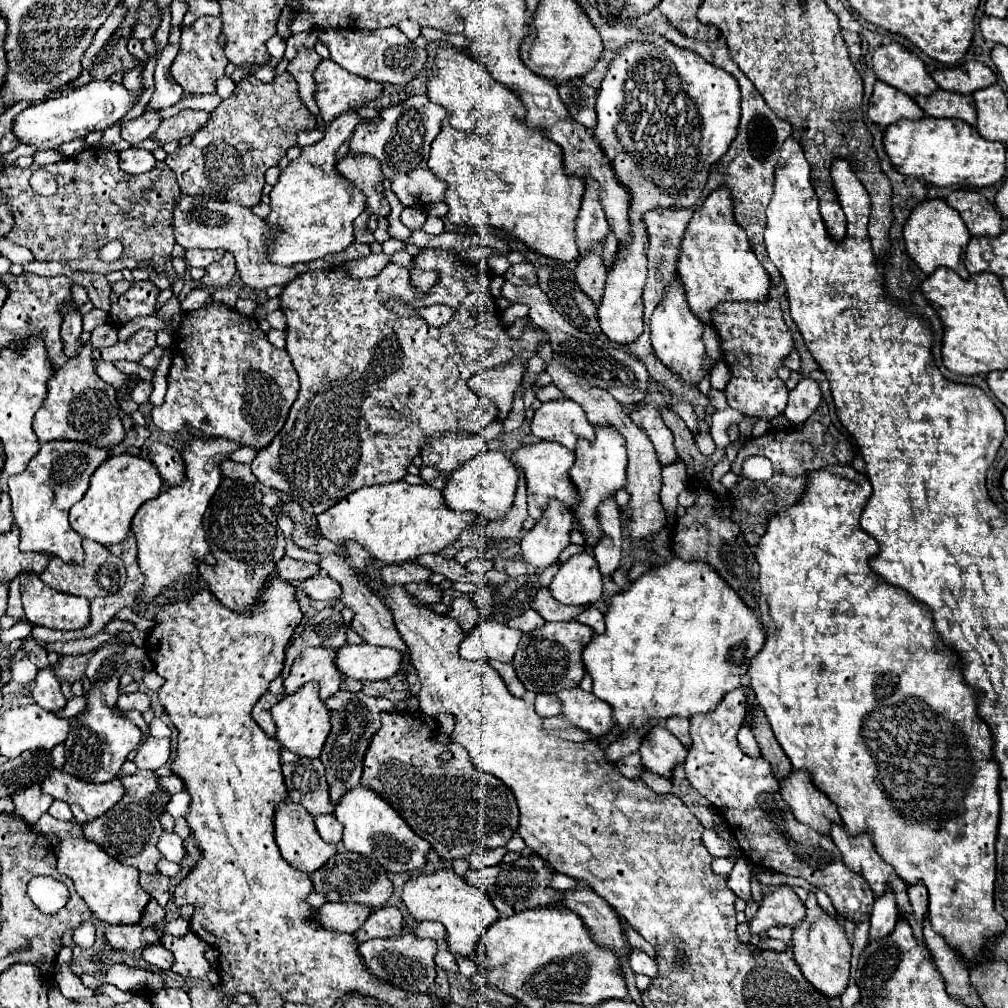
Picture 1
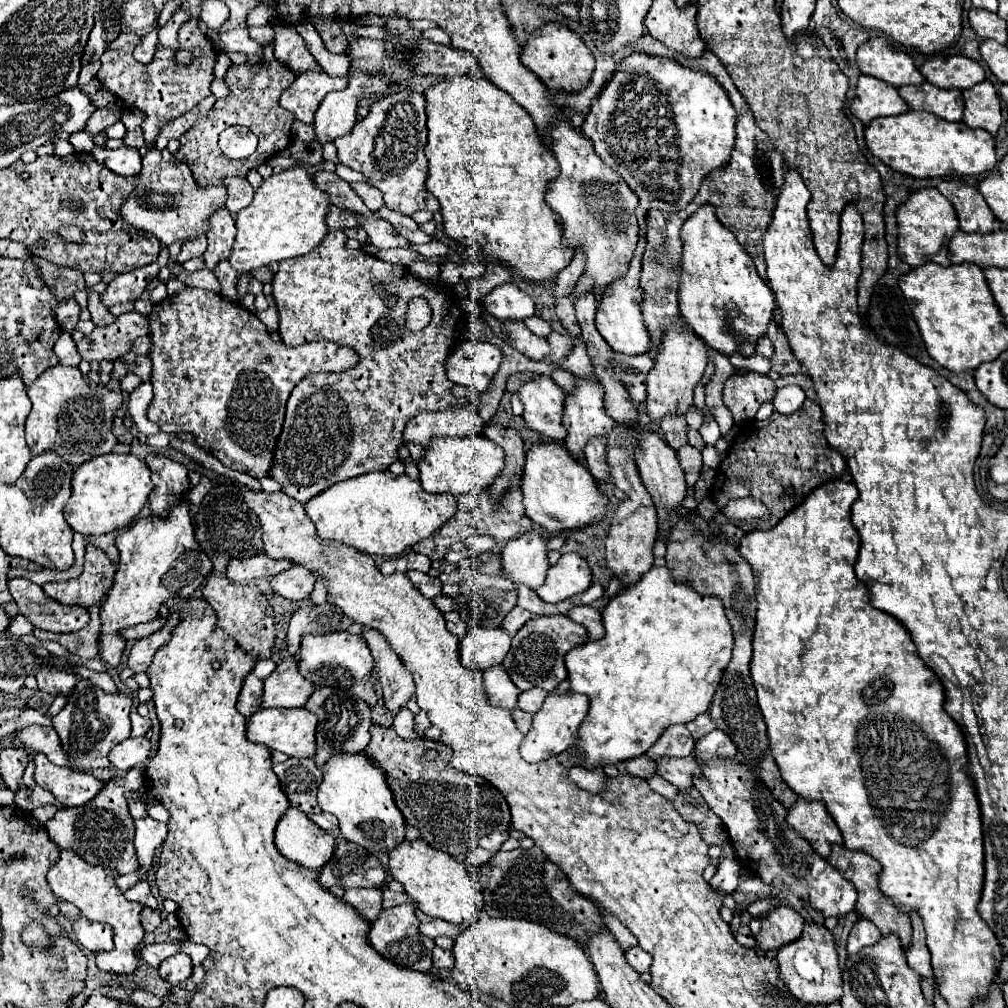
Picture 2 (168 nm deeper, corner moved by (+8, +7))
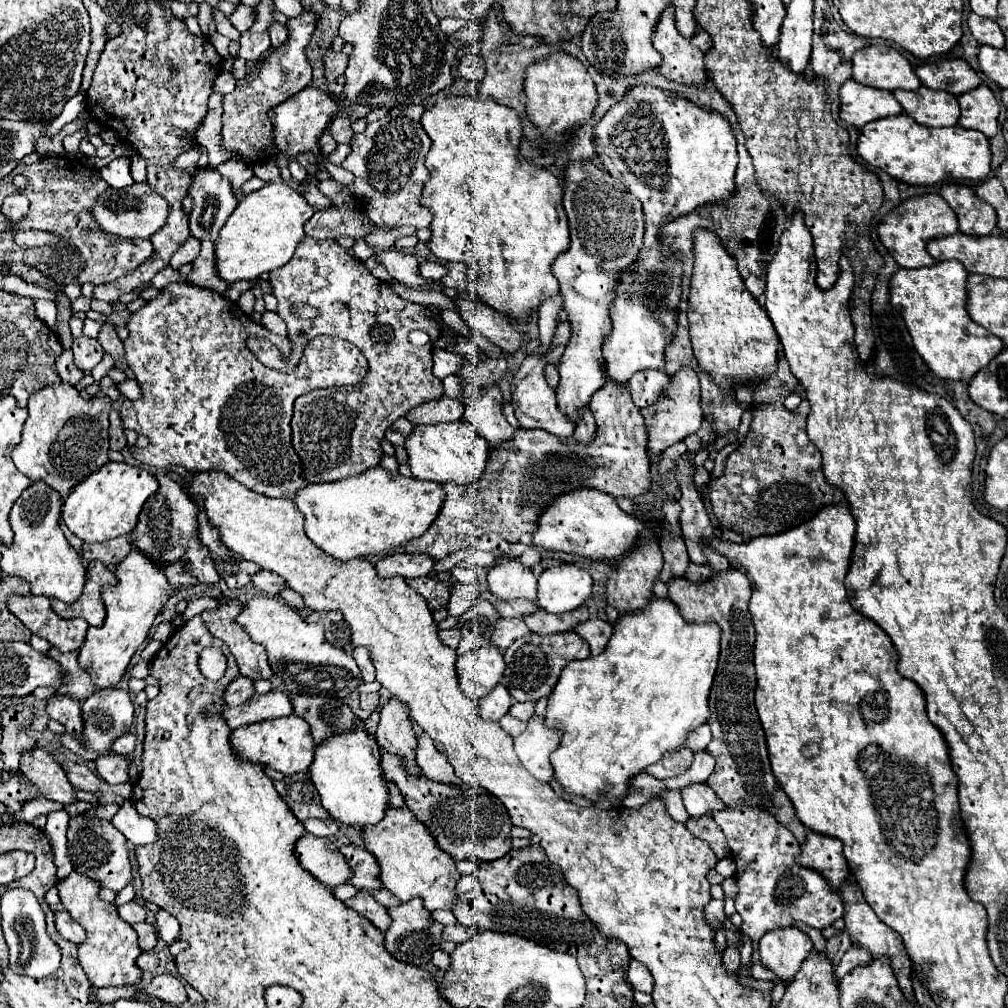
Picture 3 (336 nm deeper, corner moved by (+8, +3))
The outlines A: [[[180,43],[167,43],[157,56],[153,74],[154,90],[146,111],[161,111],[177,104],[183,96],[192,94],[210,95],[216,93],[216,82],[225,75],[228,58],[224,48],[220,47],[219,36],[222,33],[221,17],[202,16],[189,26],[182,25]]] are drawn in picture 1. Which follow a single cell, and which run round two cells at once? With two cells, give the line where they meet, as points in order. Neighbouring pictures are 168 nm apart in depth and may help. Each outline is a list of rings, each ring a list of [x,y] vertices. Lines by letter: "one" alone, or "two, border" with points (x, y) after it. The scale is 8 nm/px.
A: two, border (180, 43), (176, 56), (170, 64), (169, 73), (180, 85), (182, 96)

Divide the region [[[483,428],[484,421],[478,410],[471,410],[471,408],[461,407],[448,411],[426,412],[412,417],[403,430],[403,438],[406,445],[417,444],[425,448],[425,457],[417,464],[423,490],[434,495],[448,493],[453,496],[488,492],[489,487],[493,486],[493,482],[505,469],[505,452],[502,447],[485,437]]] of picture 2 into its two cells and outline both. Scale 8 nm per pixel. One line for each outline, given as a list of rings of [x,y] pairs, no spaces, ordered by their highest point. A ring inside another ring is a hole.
[[[454,408],[448,411],[426,412],[412,417],[403,430],[403,438],[406,445],[417,444],[427,448],[430,442],[438,438],[447,437],[468,437],[482,432],[484,421],[481,419],[478,410],[471,408]]]
[[[483,432],[468,437],[438,438],[425,448],[425,457],[417,467],[421,474],[420,485],[429,493],[448,493],[453,496],[481,494],[488,492],[489,487],[503,473],[505,452],[502,447],[487,439]]]

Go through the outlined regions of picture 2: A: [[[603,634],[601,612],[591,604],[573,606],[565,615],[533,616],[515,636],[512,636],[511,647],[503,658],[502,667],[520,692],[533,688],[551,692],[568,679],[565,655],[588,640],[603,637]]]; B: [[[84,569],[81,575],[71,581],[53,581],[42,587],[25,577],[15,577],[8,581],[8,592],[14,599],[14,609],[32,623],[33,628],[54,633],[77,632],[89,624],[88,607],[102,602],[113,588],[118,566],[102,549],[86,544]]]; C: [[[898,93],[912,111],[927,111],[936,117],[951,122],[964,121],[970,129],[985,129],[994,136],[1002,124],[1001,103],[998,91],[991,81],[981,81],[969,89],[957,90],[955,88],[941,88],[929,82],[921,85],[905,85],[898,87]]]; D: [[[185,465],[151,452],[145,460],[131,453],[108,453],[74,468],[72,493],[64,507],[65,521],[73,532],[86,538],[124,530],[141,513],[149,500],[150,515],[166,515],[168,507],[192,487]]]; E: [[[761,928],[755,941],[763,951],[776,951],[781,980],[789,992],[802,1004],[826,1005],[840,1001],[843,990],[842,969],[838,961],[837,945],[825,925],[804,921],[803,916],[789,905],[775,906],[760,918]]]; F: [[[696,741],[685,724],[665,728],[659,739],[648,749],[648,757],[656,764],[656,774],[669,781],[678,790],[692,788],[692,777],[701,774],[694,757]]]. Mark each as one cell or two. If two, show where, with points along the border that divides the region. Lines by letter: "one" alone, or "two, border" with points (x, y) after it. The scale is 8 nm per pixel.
A: two, border (566, 613), (586, 630), (588, 639)
B: two, border (42, 587), (54, 600), (58, 600), (62, 604), (80, 604), (87, 608)
C: two, border (962, 90), (961, 96), (964, 103), (963, 119)
D: two, border (144, 460), (150, 471), (150, 478), (153, 484), (148, 493), (148, 499)
E: two, border (804, 921), (803, 928), (797, 938), (783, 944), (776, 951)
F: two, border (692, 754), (675, 757), (664, 755), (654, 760)

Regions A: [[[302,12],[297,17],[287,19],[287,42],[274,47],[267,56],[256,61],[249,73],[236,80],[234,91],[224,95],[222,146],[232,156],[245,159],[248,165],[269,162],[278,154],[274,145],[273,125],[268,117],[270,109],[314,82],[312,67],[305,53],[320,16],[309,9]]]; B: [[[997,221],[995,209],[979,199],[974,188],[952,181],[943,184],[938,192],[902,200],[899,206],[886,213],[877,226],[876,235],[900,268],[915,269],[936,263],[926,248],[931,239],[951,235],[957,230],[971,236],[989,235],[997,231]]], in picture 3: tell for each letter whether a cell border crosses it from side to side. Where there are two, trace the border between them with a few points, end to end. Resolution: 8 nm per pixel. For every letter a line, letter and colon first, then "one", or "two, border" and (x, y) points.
A: one
B: two, border (938, 191), (955, 213), (958, 229)

